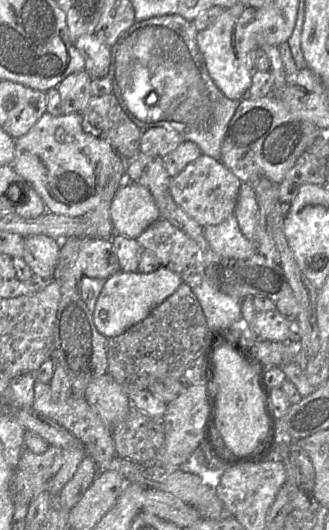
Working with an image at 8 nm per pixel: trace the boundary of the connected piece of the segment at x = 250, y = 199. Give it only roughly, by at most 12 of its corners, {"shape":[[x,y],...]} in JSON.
{"shape":[[241,183],[234,214],[255,243],[258,203],[252,184]]}

